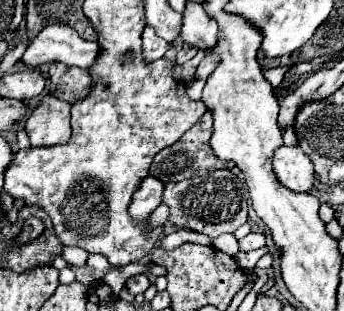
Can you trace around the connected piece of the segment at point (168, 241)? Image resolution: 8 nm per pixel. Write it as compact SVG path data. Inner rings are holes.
M173 230L171 234L163 236L159 246L163 250L175 250L179 248L181 244L185 242L195 242L195 244L211 244L211 238L209 236L203 236L203 234L197 234L197 232L191 232L191 230Z

